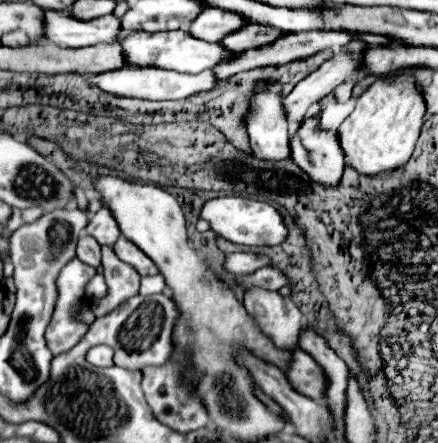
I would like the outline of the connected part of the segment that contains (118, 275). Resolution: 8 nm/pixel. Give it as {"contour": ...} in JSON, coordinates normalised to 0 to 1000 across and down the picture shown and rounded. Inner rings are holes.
{"contour":[[[233,555],[233,600],[237,600],[237,632],[242,632],[247,659],[237,673],[215,677],[210,700],[219,713],[247,709],[297,668],[311,668],[320,650],[315,614],[288,591],[269,587],[269,578],[251,555]]]}

